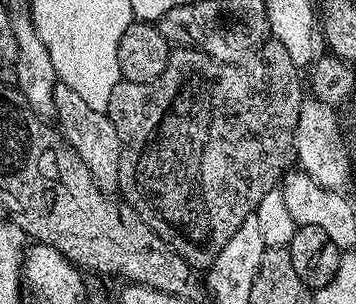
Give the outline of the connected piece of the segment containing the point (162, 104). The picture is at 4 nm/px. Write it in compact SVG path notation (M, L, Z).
M270 38L252 55L246 55L245 58L239 59L235 63L219 63L216 59L208 57L193 59L193 55L195 56L194 48L190 46L177 47L170 50L167 69L163 69L163 73L159 73L159 77L146 83L124 81L117 83L115 89L111 89L111 101L107 114L111 125L115 127L115 133L119 135L121 152L119 153L117 191L125 198L124 206L126 208L129 206L137 214L134 216L144 223L153 234L159 236L175 253L179 253L179 257L183 257L183 261L187 261L190 267L207 269L215 261L215 257L219 257L223 245L227 245L227 241L231 241L231 237L235 237L235 229L239 229L239 225L243 225L243 221L247 221L254 214L263 197L269 191L274 190L285 172L294 166L295 125L299 119L303 92L301 92L301 79L297 76L300 75L299 68L291 61L291 57L287 57L287 49L283 49L283 45L279 45L277 39Z

